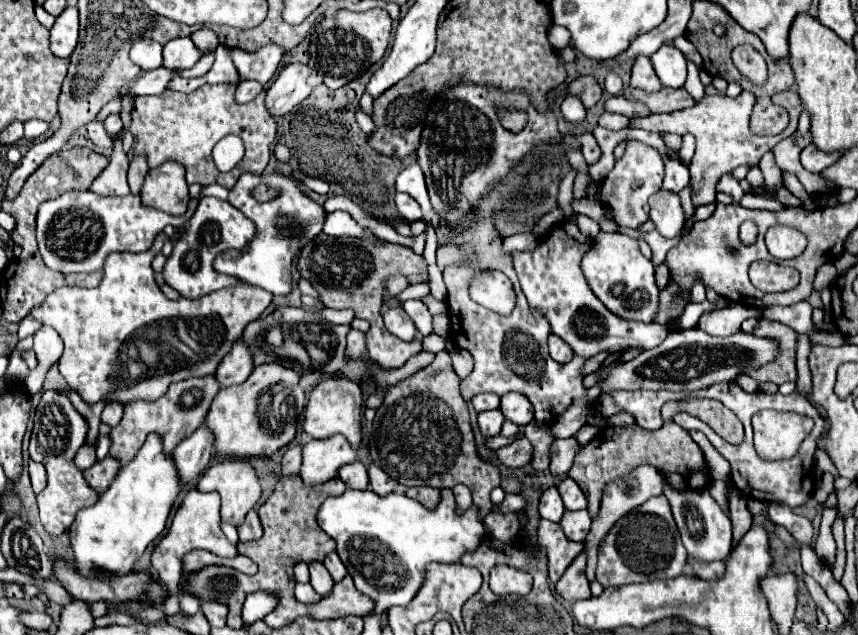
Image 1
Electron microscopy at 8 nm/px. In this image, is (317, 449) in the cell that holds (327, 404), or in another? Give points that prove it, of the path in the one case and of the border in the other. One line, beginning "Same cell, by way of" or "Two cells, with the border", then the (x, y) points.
Two cells, with the border (308, 438), (326, 439), (331, 438), (334, 434), (342, 434), (357, 449)

